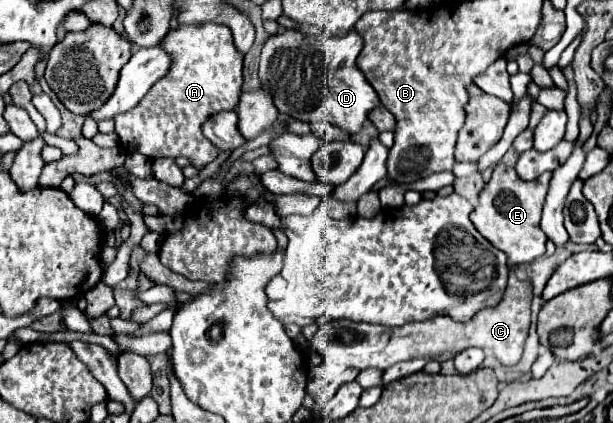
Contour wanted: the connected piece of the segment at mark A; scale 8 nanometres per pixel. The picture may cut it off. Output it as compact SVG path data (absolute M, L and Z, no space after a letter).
M206 22L206 24L180 24L176 30L170 30L162 42L160 48L170 54L170 68L164 78L160 78L150 92L142 98L134 110L128 110L126 114L120 114L116 122L116 134L120 140L122 150L128 154L140 152L150 160L156 160L160 156L168 158L190 158L196 168L204 168L208 162L212 162L218 156L218 150L204 138L202 134L202 122L208 118L208 114L220 112L220 110L234 110L240 98L242 88L242 54L238 54L234 42L232 42L232 30L228 26Z

